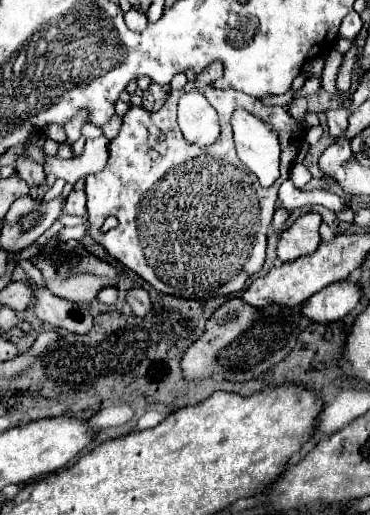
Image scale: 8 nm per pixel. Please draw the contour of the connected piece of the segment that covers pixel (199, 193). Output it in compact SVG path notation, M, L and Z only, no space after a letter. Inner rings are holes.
M219 62L209 64L205 72L195 76L195 82L189 82L181 90L171 90L169 98L159 112L147 112L145 108L133 106L123 116L121 132L115 140L109 142L109 160L105 168L97 174L89 174L85 180L87 192L87 212L89 212L89 232L93 240L103 244L107 252L119 260L129 270L137 272L145 282L149 282L157 292L173 294L179 298L215 298L239 294L247 280L257 274L265 262L267 230L277 204L277 190L289 178L289 170L295 164L299 154L299 144L305 138L305 128L281 106L267 106L261 100L237 90L215 90L209 84L223 76L223 66ZM197 88L207 94L211 106L219 112L221 136L209 148L197 148L185 142L177 126L177 100L183 92ZM237 106L243 106L247 112L259 116L279 130L281 146L281 176L271 188L261 188L255 174L237 158L231 132L231 114ZM107 216L117 216L119 226L103 232L101 226Z

